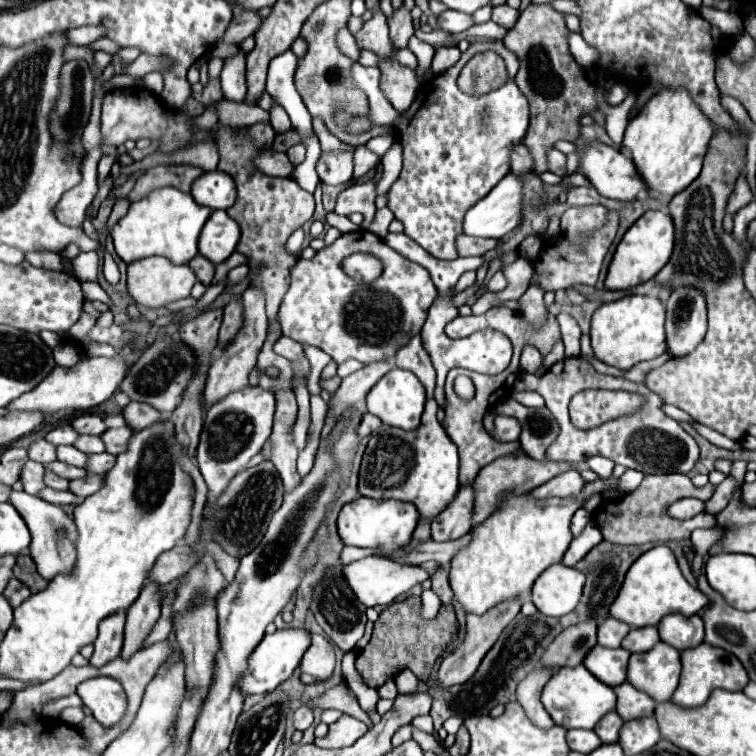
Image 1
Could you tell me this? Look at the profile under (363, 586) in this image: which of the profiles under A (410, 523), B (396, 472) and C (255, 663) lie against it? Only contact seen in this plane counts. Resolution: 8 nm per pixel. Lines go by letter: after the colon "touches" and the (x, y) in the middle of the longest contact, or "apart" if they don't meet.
A: touches (383, 555)
B: apart
C: apart

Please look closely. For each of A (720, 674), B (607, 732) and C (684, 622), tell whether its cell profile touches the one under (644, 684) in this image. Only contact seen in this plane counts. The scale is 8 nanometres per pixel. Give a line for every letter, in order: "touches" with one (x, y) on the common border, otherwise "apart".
A: touches (679, 676)
B: apart
C: touches (670, 645)

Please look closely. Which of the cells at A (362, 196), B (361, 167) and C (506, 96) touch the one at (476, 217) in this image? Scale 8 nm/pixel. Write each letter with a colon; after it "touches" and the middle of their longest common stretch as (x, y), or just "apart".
A: apart
B: apart
C: touches (481, 199)

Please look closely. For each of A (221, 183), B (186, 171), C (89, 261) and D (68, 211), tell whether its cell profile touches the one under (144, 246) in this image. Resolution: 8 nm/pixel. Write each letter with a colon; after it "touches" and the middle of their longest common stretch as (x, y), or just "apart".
A: touches (198, 203)
B: touches (161, 187)
C: apart
D: apart

